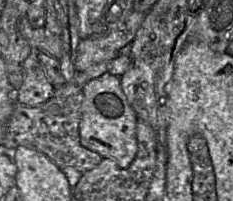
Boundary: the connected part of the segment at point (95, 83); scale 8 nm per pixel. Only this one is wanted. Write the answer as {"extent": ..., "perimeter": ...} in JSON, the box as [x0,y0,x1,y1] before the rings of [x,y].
{"extent":[79,72,137,168],"perimeter":[[[108,72],[87,82],[82,88],[83,101],[79,123],[80,143],[113,160],[120,168],[127,168],[137,153],[137,116],[122,91],[120,77]]]}

